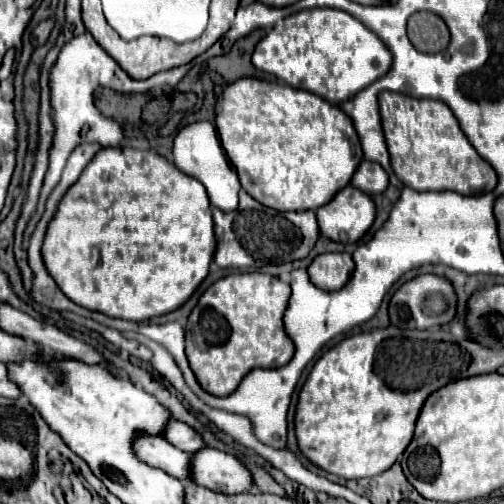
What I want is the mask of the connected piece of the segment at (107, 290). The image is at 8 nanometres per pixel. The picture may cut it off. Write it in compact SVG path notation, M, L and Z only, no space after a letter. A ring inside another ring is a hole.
M105 147L61 199L45 235L43 259L47 271L71 301L109 317L139 323L179 309L209 275L213 249L211 205L199 181L181 173L181 169L157 153L143 155L127 147ZM107 179L117 179L117 185L107 189Z

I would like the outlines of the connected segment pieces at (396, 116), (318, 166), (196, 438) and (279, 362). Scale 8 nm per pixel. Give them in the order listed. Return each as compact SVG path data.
M383 91L379 93L379 111L393 171L411 189L475 195L491 193L497 187L495 169L469 145L453 111L445 103Z
M245 77L231 83L215 106L215 125L221 145L233 163L243 189L261 205L277 211L307 211L329 203L335 193L349 185L359 159L353 155L347 137L357 137L353 121L337 105L317 97L315 93L277 85L255 77Z
M171 421L167 425L167 431L165 431L165 439L169 443L173 443L175 447L187 451L187 453L197 453L199 449L207 447L203 437L193 429L189 427L187 423L181 423L181 421Z
M265 273L229 275L201 295L187 321L185 337L185 353L201 387L217 397L227 397L251 369L283 367L293 359L295 345L283 327L289 297L291 287Z

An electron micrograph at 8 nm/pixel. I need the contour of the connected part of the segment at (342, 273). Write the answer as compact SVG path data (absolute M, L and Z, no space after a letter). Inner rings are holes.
M323 253L315 257L309 265L309 277L313 285L323 291L335 291L345 287L355 269L353 257L349 253Z

